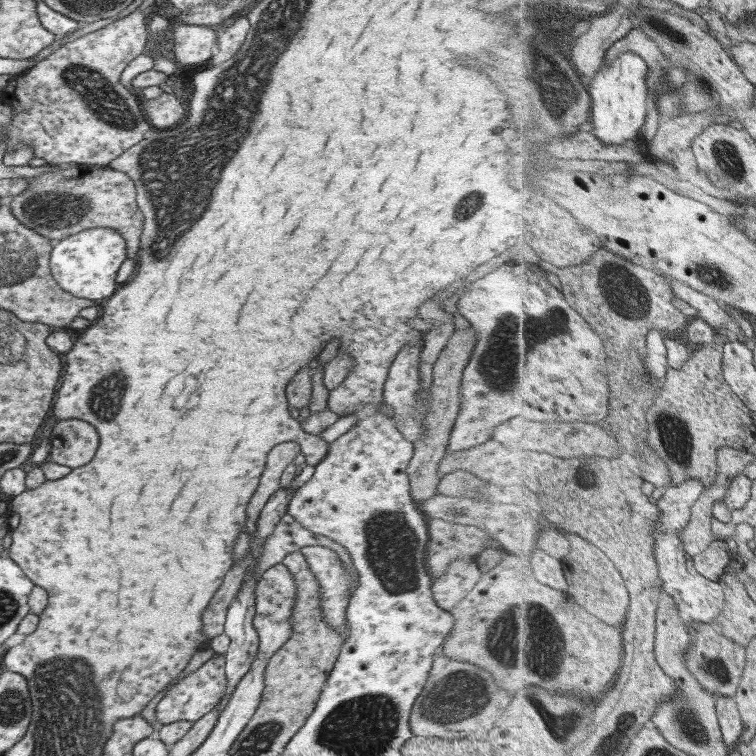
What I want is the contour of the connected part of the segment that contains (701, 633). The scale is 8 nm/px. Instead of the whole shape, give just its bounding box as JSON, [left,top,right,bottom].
[688,622,749,696]

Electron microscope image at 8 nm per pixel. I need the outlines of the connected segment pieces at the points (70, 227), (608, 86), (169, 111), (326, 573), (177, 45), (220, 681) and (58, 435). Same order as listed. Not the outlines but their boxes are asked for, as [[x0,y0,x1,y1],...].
[[9,164,144,259],[591,51,651,142],[147,93,186,128],[300,545,352,631],[174,25,219,65],[154,653,228,725],[48,418,98,468]]

